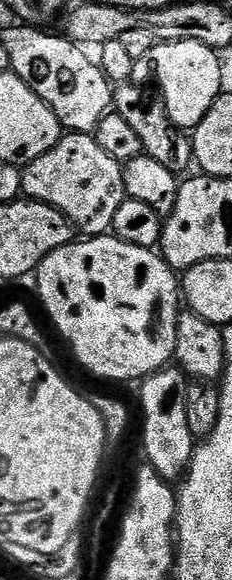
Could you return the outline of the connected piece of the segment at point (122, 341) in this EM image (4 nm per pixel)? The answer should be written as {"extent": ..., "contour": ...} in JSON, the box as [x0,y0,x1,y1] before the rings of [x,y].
{"extent":[38,236,179,383],"contour":[[[90,236],[82,241],[86,242],[70,242],[38,265],[38,294],[42,297],[47,316],[70,341],[79,364],[98,378],[107,378],[110,382],[137,383],[157,370],[165,370],[174,358],[178,335],[179,275],[162,259],[161,253],[154,250],[124,244],[124,240],[113,236]]]}

